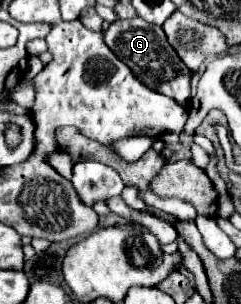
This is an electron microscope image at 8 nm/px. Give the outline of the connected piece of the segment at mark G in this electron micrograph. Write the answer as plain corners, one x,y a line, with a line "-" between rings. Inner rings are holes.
141,18
115,20
103,32
103,38
105,38
105,44
109,44
109,48
119,56
119,60
123,60
145,86
155,88
157,92
173,98
179,104
185,104
189,100
191,72
189,72
189,68
185,68
185,64
179,60
179,56
167,44
165,32
159,26
145,24
145,20
141,20

